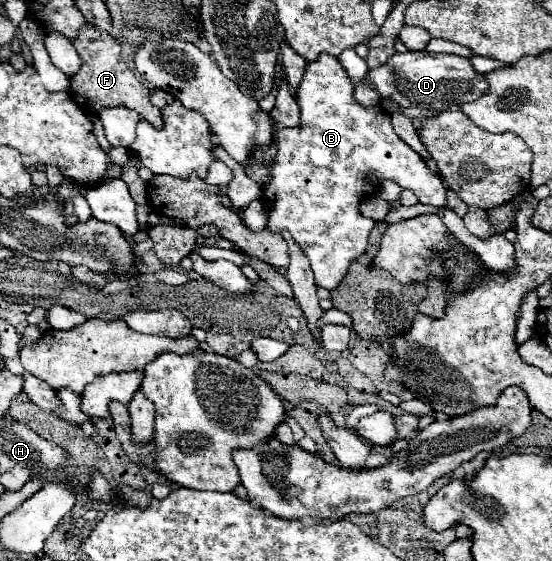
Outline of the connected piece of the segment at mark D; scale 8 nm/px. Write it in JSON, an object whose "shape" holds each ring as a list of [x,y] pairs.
{"shape":[[[427,51],[395,53],[385,65],[367,73],[367,83],[379,93],[381,101],[393,101],[399,107],[419,107],[431,111],[447,111],[467,101],[479,99],[487,91],[483,75],[471,69],[471,63],[459,55],[433,55]]]}

